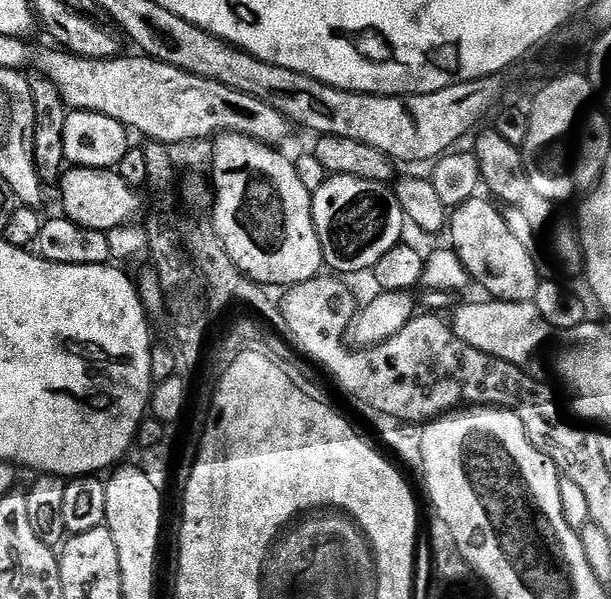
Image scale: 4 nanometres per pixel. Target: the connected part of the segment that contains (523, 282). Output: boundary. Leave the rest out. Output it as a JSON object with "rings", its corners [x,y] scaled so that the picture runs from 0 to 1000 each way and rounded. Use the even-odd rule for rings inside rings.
{"rings":[[[777,331],[741,349],[733,361],[735,406],[743,421],[759,437],[771,469],[784,474],[792,486],[812,501],[843,504],[872,503],[874,486],[881,482],[884,459],[876,429],[851,411],[831,384],[820,352],[800,332]],[[797,334],[797,336],[795,336]],[[802,341],[804,342],[802,342]]]}

